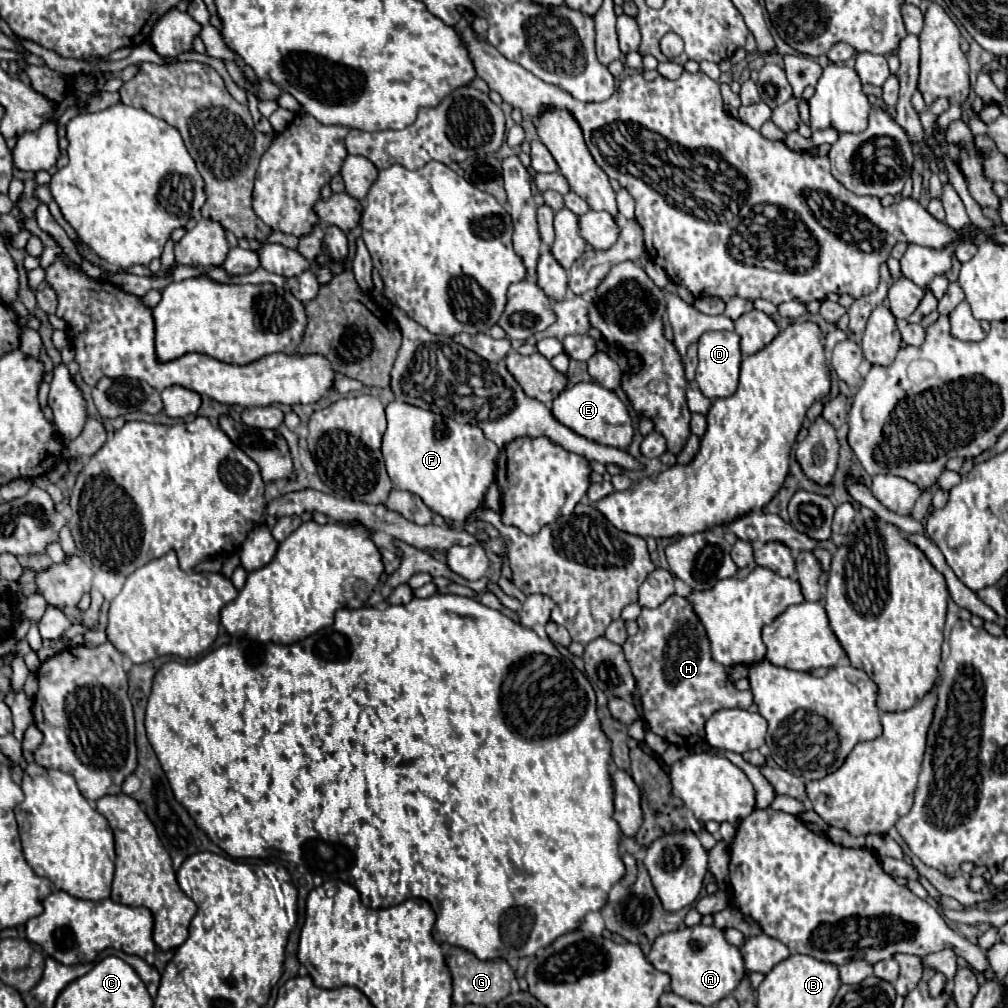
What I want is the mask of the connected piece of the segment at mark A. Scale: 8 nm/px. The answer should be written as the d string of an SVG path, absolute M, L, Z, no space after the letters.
M698 924L692 928L662 934L654 942L648 960L656 970L670 974L672 978L670 988L674 994L704 1006L718 1004L722 998L730 996L738 988L738 984L746 978L744 958L740 950L728 944L724 932L716 926Z

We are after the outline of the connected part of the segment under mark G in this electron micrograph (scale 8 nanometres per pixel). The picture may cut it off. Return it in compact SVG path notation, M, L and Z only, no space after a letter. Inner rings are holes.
M446 946L444 958L446 958L446 966L452 974L452 988L454 988L452 1004L454 1006L466 1006L466 1004L490 1006L510 994L510 980L514 978L514 972L506 962L502 962L502 960L480 962L476 956L472 956L470 952L466 952L462 948L456 948L456 946Z

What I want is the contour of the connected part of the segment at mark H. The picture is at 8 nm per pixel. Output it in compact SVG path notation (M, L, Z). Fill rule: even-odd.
M674 594L658 608L642 608L638 616L638 626L638 634L630 636L622 648L636 678L636 688L642 700L642 716L654 734L662 736L670 744L690 748L704 742L704 722L716 710L748 708L752 704L752 692L738 692L728 680L724 666L712 662L712 656L708 654L708 638L704 634L704 626L700 626L700 620L696 618L696 614L692 614L692 606L688 606L686 598Z

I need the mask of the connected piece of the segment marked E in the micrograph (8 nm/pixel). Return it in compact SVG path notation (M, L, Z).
M582 382L572 388L566 388L560 398L552 402L552 414L576 434L584 434L584 438L592 438L594 442L614 446L614 448L628 448L634 436L632 418L628 414L628 406L608 388L598 382Z

